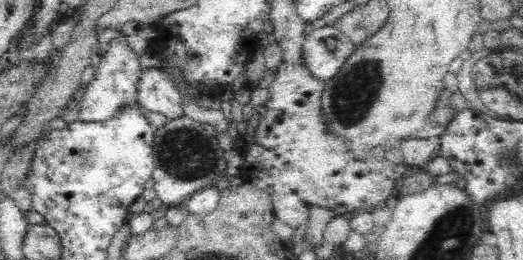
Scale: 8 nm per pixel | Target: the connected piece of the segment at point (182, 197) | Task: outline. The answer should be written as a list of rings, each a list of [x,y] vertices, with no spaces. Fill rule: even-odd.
[[[186,115],[181,119],[168,120],[167,123],[157,129],[154,135],[153,157],[155,158],[155,167],[152,177],[155,184],[153,189],[156,197],[164,203],[164,208],[173,207],[176,203],[188,200],[194,193],[205,186],[212,186],[219,180],[226,178],[226,159],[224,151],[218,146],[217,137],[212,137],[202,127],[202,124],[194,121]]]

